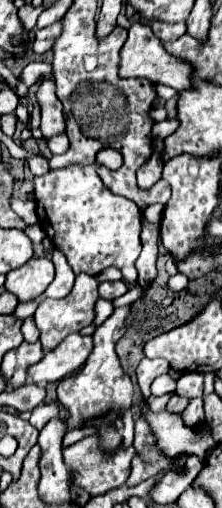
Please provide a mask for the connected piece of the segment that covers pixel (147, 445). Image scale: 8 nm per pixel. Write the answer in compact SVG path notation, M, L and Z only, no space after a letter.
M145 415L135 421L135 451L137 457L133 459L133 469L127 479L127 485L137 485L147 477L157 475L159 471L183 471L185 457L167 457L161 449L157 449L157 439L153 435L151 425L147 423Z

